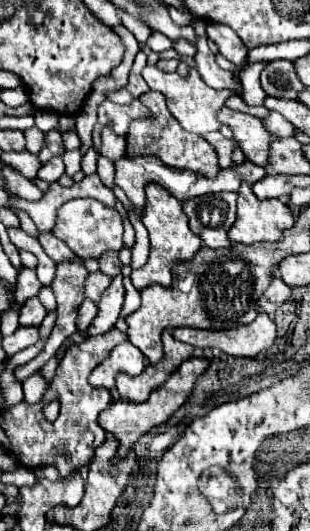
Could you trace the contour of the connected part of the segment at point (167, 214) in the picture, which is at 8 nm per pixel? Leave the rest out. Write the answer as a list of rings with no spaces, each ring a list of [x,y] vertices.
[[[150,182],[146,186],[146,206],[142,210],[142,224],[146,226],[148,236],[150,236],[150,256],[142,268],[132,270],[132,274],[130,274],[132,284],[136,290],[142,290],[152,284],[170,286],[172,284],[172,266],[178,260],[190,260],[200,250],[202,240],[198,240],[198,236],[194,236],[194,232],[190,232],[190,228],[186,224],[186,214],[180,208],[180,200],[176,200],[166,188],[162,188],[160,184],[154,184],[154,182]]]

